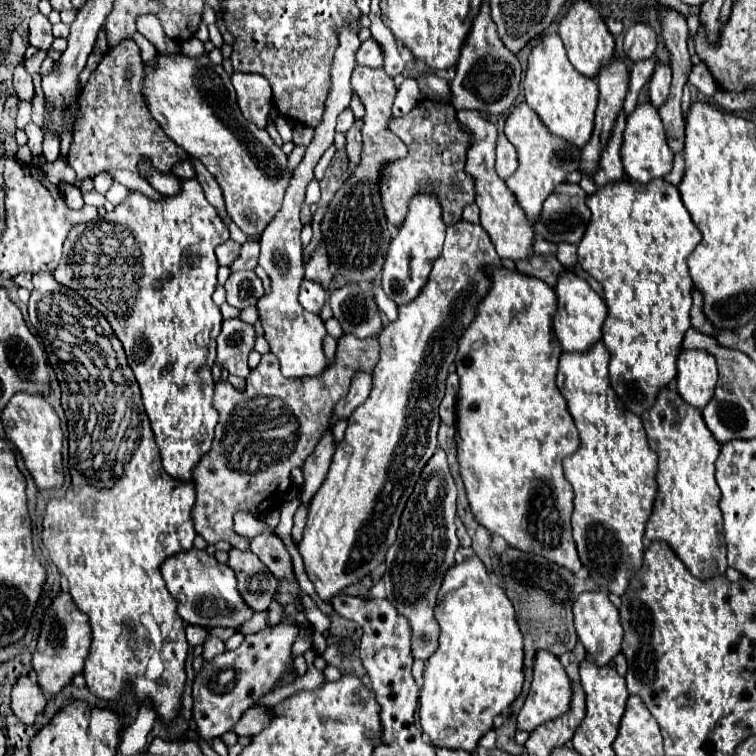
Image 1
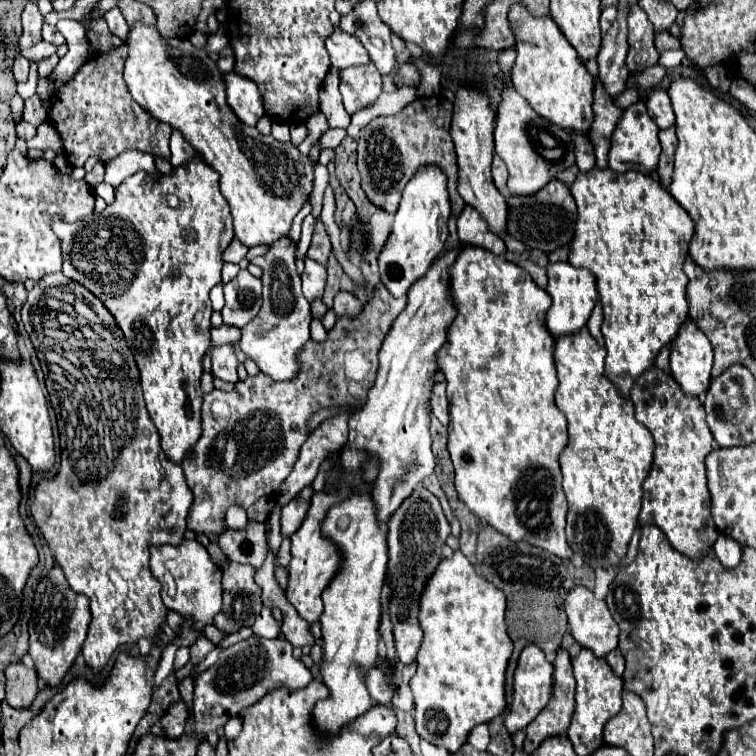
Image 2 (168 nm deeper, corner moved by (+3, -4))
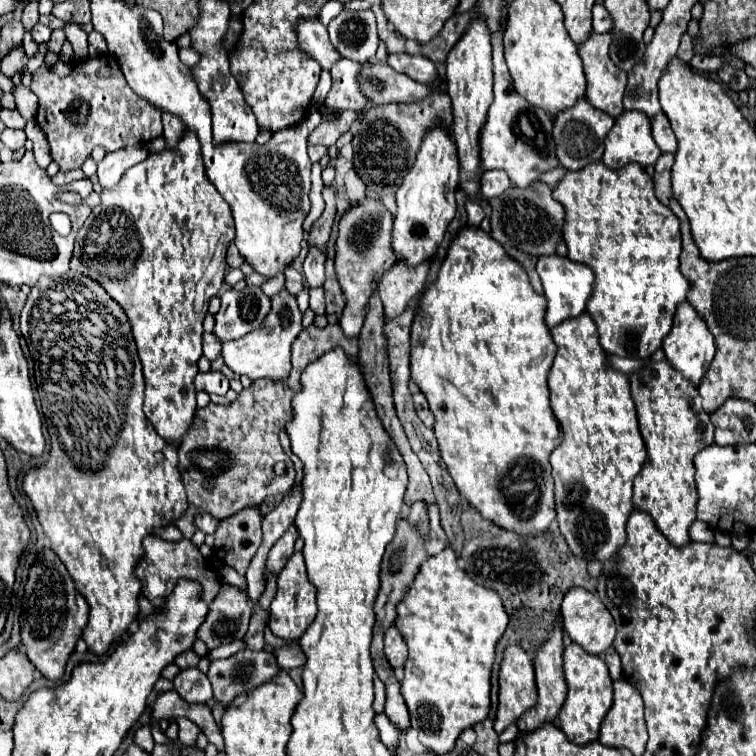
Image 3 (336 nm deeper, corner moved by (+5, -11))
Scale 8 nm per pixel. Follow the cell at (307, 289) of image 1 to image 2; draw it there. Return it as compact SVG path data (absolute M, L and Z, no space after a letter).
M305 259L305 271L303 271L301 279L303 279L303 295L309 303L323 297L323 287L325 287L325 279L327 279L327 271L323 265L317 265L315 261Z

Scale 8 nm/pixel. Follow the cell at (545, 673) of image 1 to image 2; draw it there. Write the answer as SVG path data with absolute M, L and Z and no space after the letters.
M527 645L519 657L519 667L515 671L515 695L511 713L505 717L505 727L509 733L525 729L545 709L553 697L553 681L553 665L545 659L545 653L537 645Z

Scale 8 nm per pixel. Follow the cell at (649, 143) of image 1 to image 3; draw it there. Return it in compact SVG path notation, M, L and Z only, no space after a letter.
M625 110L605 138L603 164L609 168L623 168L629 162L649 166L659 156L661 150L651 136L651 120L643 112Z

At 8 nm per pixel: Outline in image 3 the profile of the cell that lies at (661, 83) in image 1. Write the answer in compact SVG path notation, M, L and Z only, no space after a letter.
M663 112L659 116L655 116L655 120L651 120L653 124L653 138L657 142L657 146L661 148L661 152L675 152L677 150L677 138L669 126L667 116L663 116Z

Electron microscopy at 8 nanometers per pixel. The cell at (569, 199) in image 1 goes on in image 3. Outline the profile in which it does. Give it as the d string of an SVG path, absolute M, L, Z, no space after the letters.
M543 182L529 184L527 188L507 188L501 196L491 198L491 236L505 248L517 248L531 256L553 254L561 240L563 206L553 200L551 188Z

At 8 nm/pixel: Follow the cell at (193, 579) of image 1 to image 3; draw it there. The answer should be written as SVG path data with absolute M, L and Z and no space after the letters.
M147 536L147 538L143 540L143 548L145 548L145 552L143 552L143 556L135 568L135 575L142 584L143 578L148 573L159 576L166 585L165 598L167 598L171 590L173 590L175 580L179 580L179 578L199 580L199 582L203 584L203 598L209 600L209 602L211 602L213 596L221 590L221 582L219 582L217 572L207 564L207 560L199 554L197 546L193 546L191 540L183 538L183 540L179 540L179 542L167 542L167 540L161 540L161 538L157 538L157 536Z

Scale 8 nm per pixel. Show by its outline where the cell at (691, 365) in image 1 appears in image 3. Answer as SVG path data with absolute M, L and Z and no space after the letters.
M685 300L677 306L675 318L673 318L673 328L669 332L669 336L663 340L663 352L667 356L667 360L673 364L673 368L677 368L683 376L687 376L687 380L691 380L693 384L699 384L699 380L705 376L713 356L715 356L715 338L709 332L705 320L701 320L699 314L695 314L695 308Z

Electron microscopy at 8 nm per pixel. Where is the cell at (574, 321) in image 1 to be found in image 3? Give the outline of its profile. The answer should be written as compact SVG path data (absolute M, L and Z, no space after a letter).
M549 254L549 256L539 256L535 270L537 270L537 274L543 282L543 294L547 298L545 322L547 322L549 328L561 324L567 318L581 316L585 312L587 298L593 292L593 272L591 272L591 268L587 268L587 264L573 262L567 256Z

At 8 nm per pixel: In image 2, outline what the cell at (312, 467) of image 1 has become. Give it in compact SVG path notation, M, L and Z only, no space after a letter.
M305 487L295 499L291 499L283 507L283 513L281 513L281 535L283 537L291 537L299 529L299 525L303 523L305 513L311 503L311 495L313 495L313 489Z

